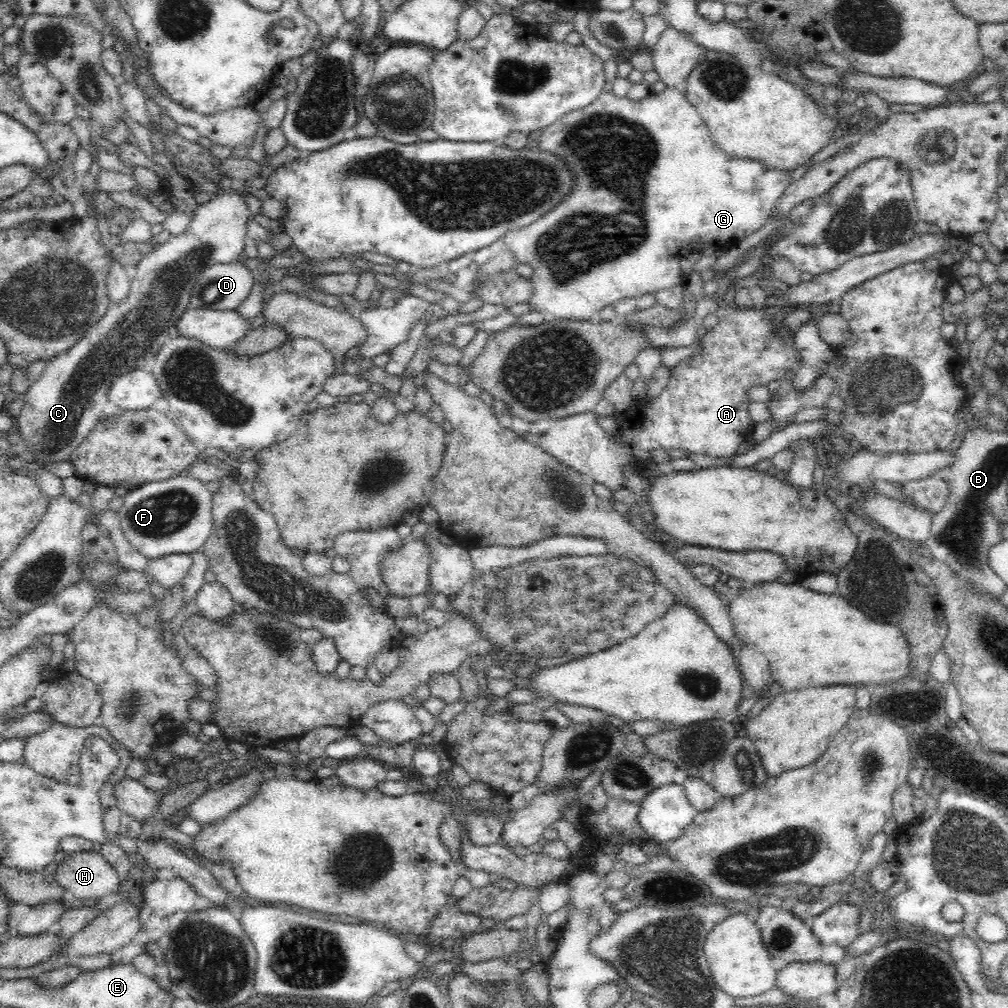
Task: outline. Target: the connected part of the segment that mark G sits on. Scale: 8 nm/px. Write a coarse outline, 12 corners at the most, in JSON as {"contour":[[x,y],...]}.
{"contour":[[680,84],[604,90],[536,148],[573,174],[500,238],[529,303],[589,321],[684,285],[794,182]]}

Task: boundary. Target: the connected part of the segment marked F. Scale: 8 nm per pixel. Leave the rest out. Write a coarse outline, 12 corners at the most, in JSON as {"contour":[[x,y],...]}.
{"contour":[[190,475],[129,489],[116,516],[147,559],[191,554],[212,494]]}

